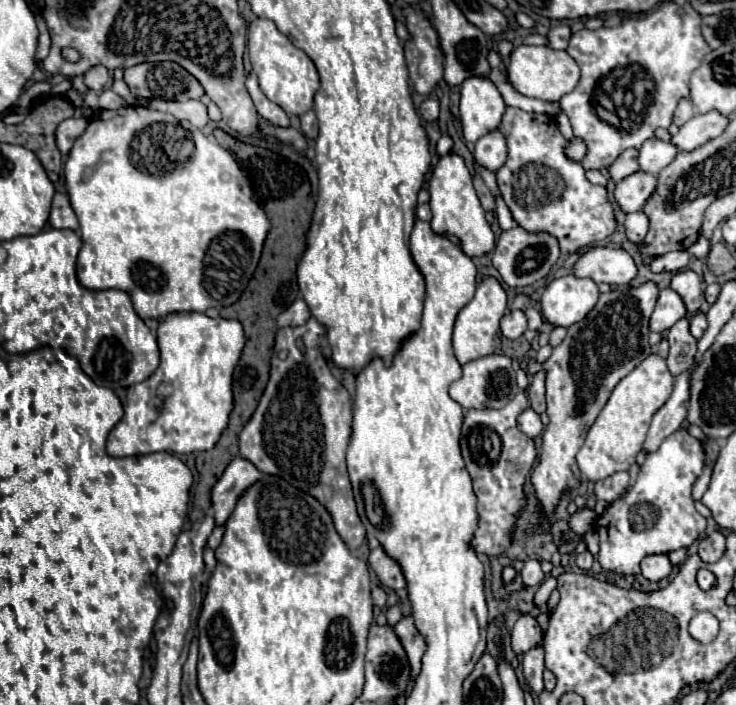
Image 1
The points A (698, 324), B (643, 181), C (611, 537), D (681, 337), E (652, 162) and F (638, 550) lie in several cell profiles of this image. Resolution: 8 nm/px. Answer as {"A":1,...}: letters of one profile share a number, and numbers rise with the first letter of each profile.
{"A":1,"B":2,"C":3,"D":4,"E":5,"F":3}

